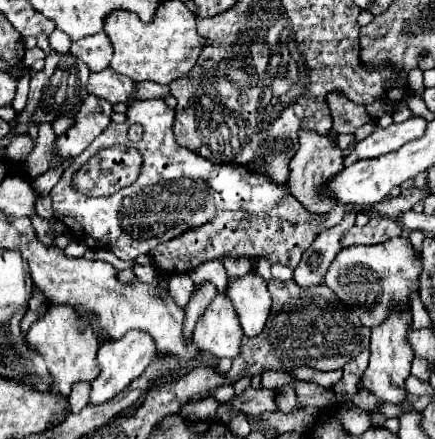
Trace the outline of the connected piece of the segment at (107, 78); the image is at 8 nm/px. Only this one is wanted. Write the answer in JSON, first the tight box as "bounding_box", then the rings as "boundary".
{"bounding_box":[88,69,136,105],"boundary":[[[104,69],[100,73],[90,73],[88,93],[106,99],[112,105],[116,105],[116,103],[130,105],[134,101],[134,91],[136,91],[136,83],[130,81],[130,77],[122,77],[122,75],[114,73],[112,69]]]}

